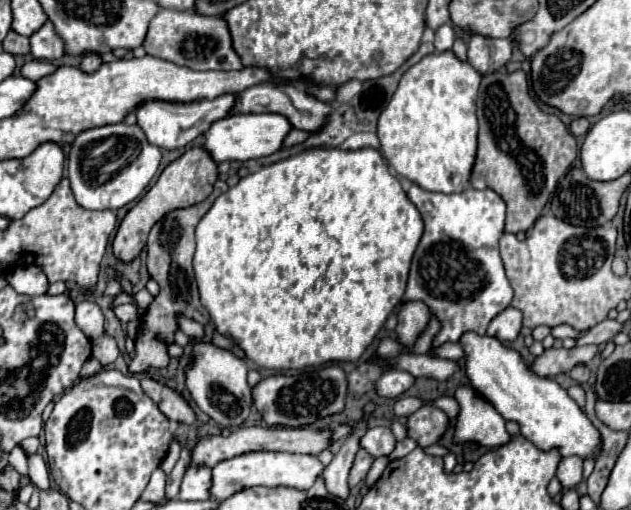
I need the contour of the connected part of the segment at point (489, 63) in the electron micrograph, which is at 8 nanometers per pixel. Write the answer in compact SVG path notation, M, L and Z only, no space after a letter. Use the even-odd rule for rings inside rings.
M472 34L468 40L466 60L480 74L500 70L510 60L510 56L512 56L512 44L506 38L490 40L480 34Z

